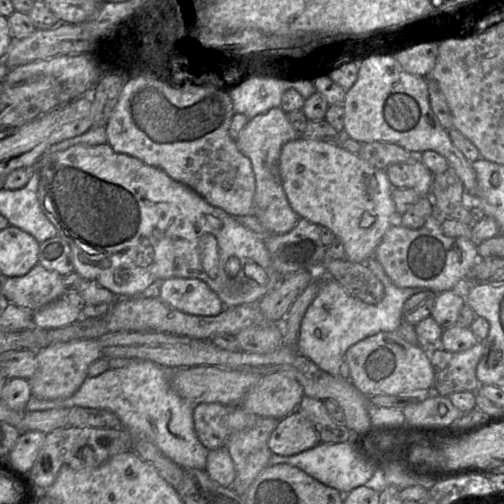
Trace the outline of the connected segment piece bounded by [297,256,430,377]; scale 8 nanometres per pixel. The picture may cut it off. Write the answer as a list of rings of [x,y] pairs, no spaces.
[[[374,256],[367,258],[361,264],[369,268],[382,282],[384,297],[381,302],[375,305],[367,304],[349,294],[336,280],[328,277],[322,282],[317,296],[308,307],[301,322],[298,352],[334,377],[341,377],[340,366],[345,361],[345,353],[351,346],[379,332],[397,331],[403,321],[405,302],[417,293],[430,291],[427,288],[395,286]]]

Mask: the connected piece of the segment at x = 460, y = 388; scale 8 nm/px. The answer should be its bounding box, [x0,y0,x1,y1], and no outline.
[429,342,484,396]

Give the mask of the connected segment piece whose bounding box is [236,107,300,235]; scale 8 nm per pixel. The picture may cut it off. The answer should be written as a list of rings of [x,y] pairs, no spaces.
[[[275,107],[250,119],[236,139],[238,149],[250,159],[255,175],[254,215],[271,234],[288,233],[300,219],[287,200],[279,173],[283,145],[299,136],[287,114],[281,107]]]

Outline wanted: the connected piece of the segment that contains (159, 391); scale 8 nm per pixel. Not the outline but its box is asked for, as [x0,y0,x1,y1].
[26,359,209,470]

